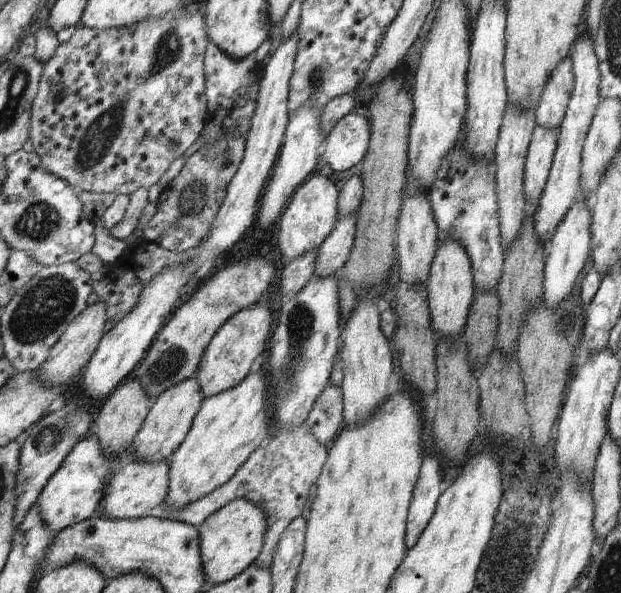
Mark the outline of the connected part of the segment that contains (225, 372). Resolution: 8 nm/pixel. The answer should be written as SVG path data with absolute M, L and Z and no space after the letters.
M255 303L235 313L216 332L200 360L194 377L205 398L234 389L249 376L254 360L263 353L266 342L270 339L276 322L275 314L276 312L270 312Z

